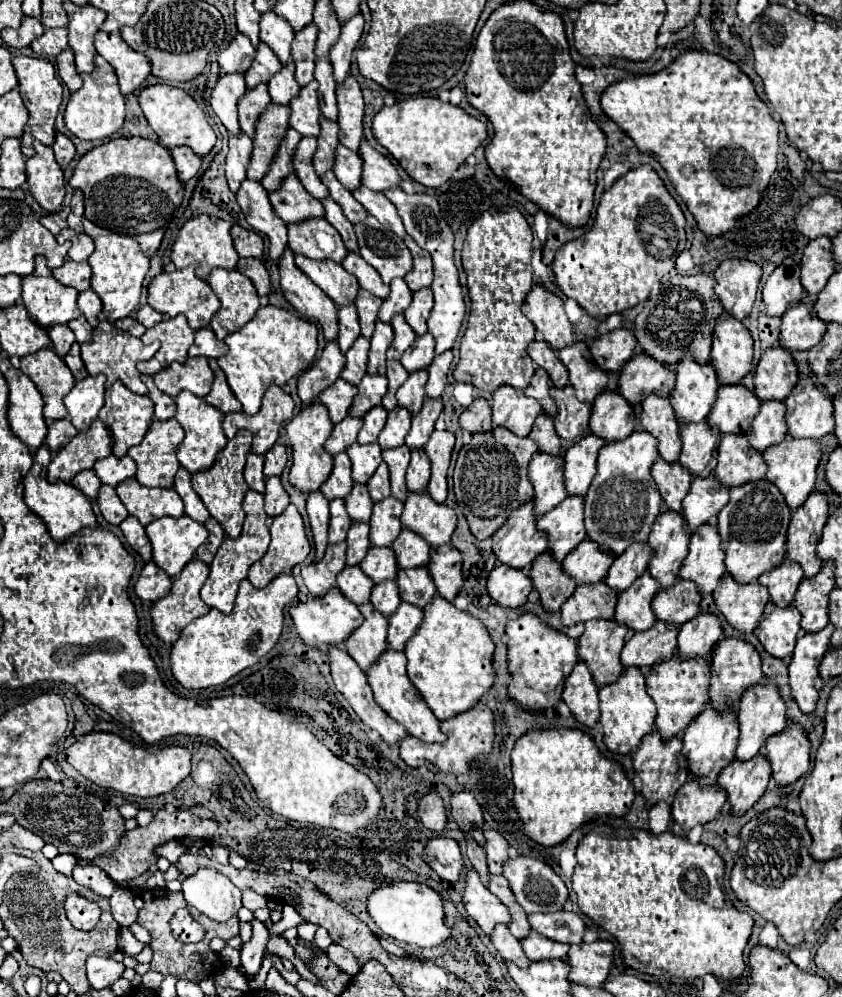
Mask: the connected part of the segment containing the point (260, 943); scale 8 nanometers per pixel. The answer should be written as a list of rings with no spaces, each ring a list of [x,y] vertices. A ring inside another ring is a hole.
[[[252,920],[252,942],[244,944],[240,950],[242,950],[242,966],[244,966],[244,974],[246,976],[254,976],[260,966],[262,966],[262,954],[266,950],[266,940],[268,940],[268,930],[264,926],[264,922],[260,920]]]

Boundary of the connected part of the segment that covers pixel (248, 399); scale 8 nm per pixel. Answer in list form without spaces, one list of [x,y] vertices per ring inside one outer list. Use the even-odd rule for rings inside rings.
[[[260,306],[256,316],[244,324],[236,334],[228,334],[224,342],[228,344],[228,354],[218,360],[218,366],[226,374],[228,386],[242,404],[242,412],[256,414],[260,410],[260,400],[270,384],[284,386],[292,376],[302,374],[314,360],[316,326],[294,312],[282,310],[278,306]]]

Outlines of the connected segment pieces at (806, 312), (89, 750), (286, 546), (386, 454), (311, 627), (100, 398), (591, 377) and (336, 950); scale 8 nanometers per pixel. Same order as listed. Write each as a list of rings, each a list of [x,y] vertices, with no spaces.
[[[802,302],[800,306],[792,306],[782,316],[780,346],[792,354],[810,350],[818,344],[824,332],[826,332],[826,324],[816,316],[812,316],[812,304]]]
[[[106,732],[82,734],[66,750],[66,754],[68,754],[68,762],[90,782],[138,798],[152,798],[170,792],[178,782],[182,782],[190,774],[190,752],[186,748],[170,746],[150,752],[132,746],[118,734],[106,734]]]
[[[290,504],[284,510],[284,514],[272,518],[270,534],[272,534],[272,542],[270,542],[268,552],[264,554],[262,560],[258,560],[256,564],[252,564],[252,568],[248,572],[248,580],[256,588],[268,586],[278,574],[282,574],[284,570],[292,570],[296,564],[302,564],[308,558],[308,554],[310,554],[310,542],[306,538],[306,530],[304,530],[304,524],[302,524],[302,516],[300,516],[300,512],[296,510],[294,504]]]
[[[402,444],[400,448],[390,448],[382,452],[384,462],[390,468],[390,482],[392,482],[392,496],[396,496],[398,500],[406,500],[406,468],[410,464],[410,448],[406,444]]]
[[[334,588],[332,592],[326,592],[324,596],[308,598],[306,602],[298,602],[290,606],[290,616],[294,620],[294,626],[300,638],[308,646],[320,648],[320,650],[326,650],[328,646],[342,646],[344,640],[364,622],[364,616],[360,614],[358,606],[352,604],[338,588]]]
[[[104,374],[96,378],[88,376],[76,382],[70,394],[64,396],[64,406],[78,432],[86,432],[92,420],[98,416],[100,408],[104,406],[104,382],[106,382]]]
[[[576,342],[574,346],[558,350],[558,358],[570,374],[570,386],[574,388],[576,398],[592,404],[594,398],[606,388],[608,376],[606,372],[596,370],[588,346],[584,342]]]
[[[330,944],[328,950],[326,950],[326,954],[328,954],[328,958],[330,958],[340,970],[344,970],[346,974],[356,976],[356,972],[360,972],[360,964],[358,964],[358,960],[352,956],[352,952],[340,948],[338,944]]]

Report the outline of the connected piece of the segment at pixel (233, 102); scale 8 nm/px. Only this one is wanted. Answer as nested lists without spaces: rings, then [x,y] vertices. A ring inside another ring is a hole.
[[[232,72],[232,74],[220,74],[210,94],[210,106],[214,114],[222,120],[226,130],[232,134],[240,132],[236,108],[244,92],[246,92],[244,76],[240,76],[240,72]]]

